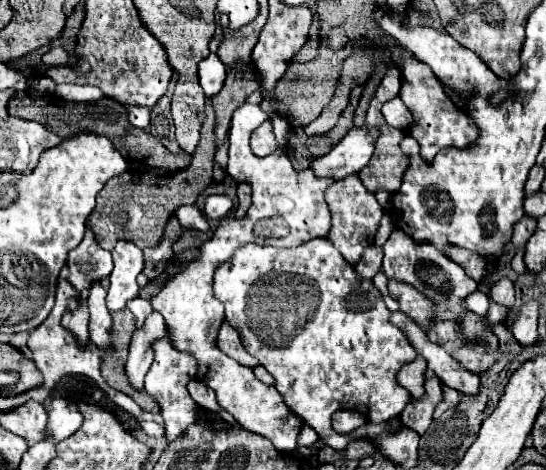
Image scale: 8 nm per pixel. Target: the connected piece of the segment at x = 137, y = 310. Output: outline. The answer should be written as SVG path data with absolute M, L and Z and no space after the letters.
M136 297L136 299L128 301L128 305L126 305L126 307L128 307L128 309L132 311L132 315L136 317L136 327L138 327L138 329L144 325L146 317L152 313L150 301L146 301L146 299L140 299L140 297Z

